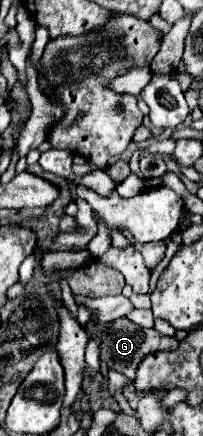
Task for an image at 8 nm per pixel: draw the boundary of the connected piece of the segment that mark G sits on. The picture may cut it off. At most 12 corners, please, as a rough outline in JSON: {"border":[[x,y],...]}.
{"border":[[119,318],[103,336],[101,360],[133,380],[139,362],[175,350],[177,338]]}

